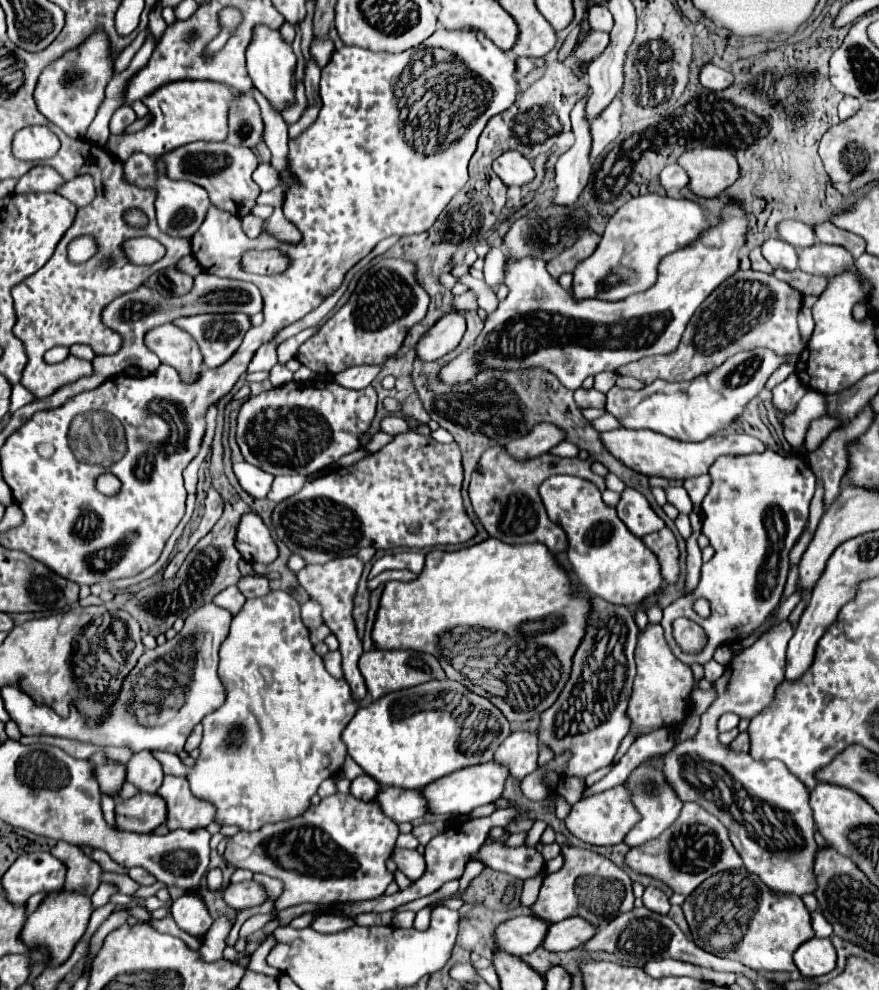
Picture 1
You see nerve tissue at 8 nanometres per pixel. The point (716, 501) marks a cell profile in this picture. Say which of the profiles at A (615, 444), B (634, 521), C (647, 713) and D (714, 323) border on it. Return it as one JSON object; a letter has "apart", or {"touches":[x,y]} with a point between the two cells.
{"A":{"touches":[734,454]},"B":"apart","C":{"touches":[670,648]},"D":"apart"}

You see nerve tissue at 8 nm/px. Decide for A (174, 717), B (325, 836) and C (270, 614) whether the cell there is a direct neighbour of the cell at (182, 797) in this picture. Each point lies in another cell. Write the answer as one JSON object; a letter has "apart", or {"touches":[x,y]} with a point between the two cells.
{"A":"apart","B":"apart","C":{"touches":[194,794]}}

